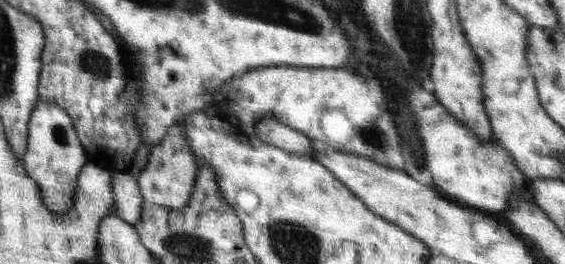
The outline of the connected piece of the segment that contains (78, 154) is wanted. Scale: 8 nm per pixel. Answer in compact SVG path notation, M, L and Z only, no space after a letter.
M39 99L36 108L33 109L32 118L28 126L28 148L23 157L25 173L37 181L41 188L41 201L55 211L65 213L67 206L70 206L72 195L61 187L59 176L67 176L71 179L63 179L63 184L75 184L80 176L81 169L88 163L87 151L78 137L71 115L63 107Z

